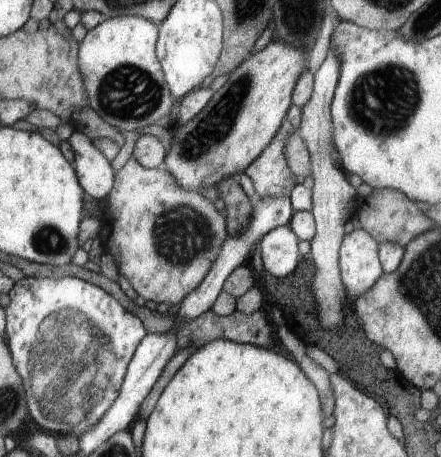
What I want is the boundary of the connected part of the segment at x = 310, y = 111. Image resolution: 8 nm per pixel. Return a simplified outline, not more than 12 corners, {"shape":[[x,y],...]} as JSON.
{"shape":[[340,60],[313,74],[298,135],[311,159],[316,233],[308,256],[326,327],[350,303],[339,249],[356,189],[334,163]]}

